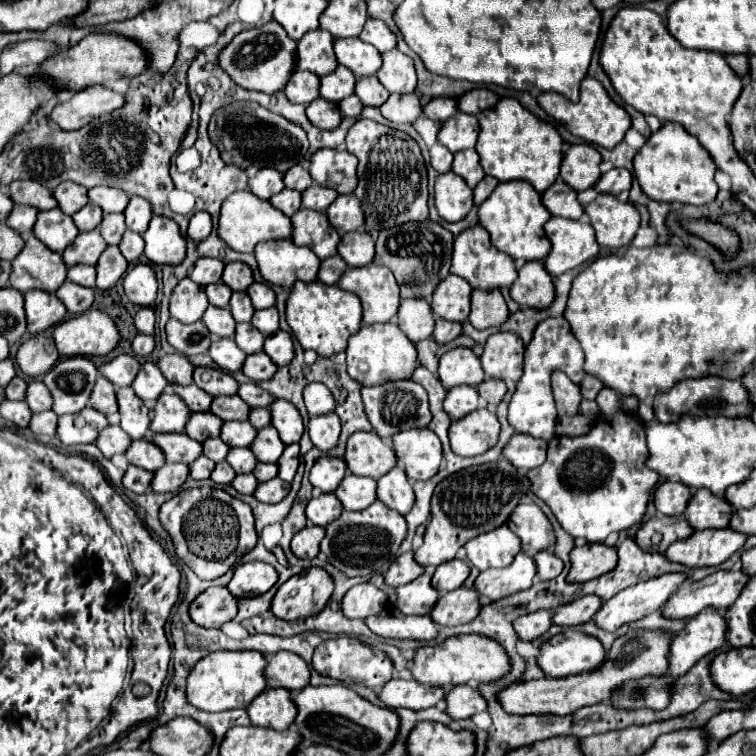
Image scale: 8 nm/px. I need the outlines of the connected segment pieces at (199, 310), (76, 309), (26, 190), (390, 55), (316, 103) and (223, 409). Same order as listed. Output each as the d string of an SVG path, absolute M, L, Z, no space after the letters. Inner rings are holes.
M182 279L170 297L170 315L182 323L200 321L208 307L204 287L196 285L192 279Z
M66 281L58 291L56 297L66 305L66 309L74 315L80 315L92 307L94 301L94 291L82 285L76 285L72 281Z
M14 181L10 183L10 197L14 203L30 205L30 207L56 207L54 195L40 185L38 181Z
M398 49L382 53L378 81L388 93L412 93L416 89L416 71L412 59Z
M322 97L314 99L308 107L306 107L306 115L310 119L310 123L318 129L336 129L342 121L342 113L338 109L336 103L330 103Z
M234 395L234 397L214 397L210 411L220 419L222 417L246 417L248 419L250 407L238 395Z

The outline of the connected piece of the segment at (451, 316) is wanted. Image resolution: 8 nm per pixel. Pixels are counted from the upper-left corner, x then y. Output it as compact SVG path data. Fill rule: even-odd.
M448 275L440 285L436 285L436 291L432 295L432 311L436 317L446 321L464 321L470 313L470 293L468 281Z

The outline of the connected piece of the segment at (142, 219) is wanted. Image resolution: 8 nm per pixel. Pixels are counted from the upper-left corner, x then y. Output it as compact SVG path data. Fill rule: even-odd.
M130 197L130 203L124 209L124 217L126 217L126 227L142 235L150 223L150 219L152 219L152 209L146 203L146 199Z

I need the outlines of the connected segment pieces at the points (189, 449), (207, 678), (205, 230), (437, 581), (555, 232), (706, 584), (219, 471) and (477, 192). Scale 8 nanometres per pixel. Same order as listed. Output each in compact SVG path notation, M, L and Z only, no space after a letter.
M186 433L154 435L152 441L162 449L166 463L186 463L186 465L190 465L198 455L202 455L202 445L194 439L190 439Z
M214 651L192 667L186 681L188 703L200 711L210 713L244 709L254 697L258 697L266 689L264 667L266 659L258 651Z
M198 211L194 213L194 217L190 219L190 227L188 227L188 237L194 241L204 241L212 231L212 219L206 211Z
M452 559L452 561L446 561L436 567L436 573L432 577L432 587L436 591L450 593L450 591L462 587L462 583L466 581L468 575L470 575L470 567L464 561Z
M552 217L544 225L544 233L550 241L550 253L544 259L544 267L552 277L566 273L586 261L598 257L598 243L590 223Z
M716 571L700 581L686 581L664 603L662 613L668 619L692 619L704 607L728 609L748 583L742 571Z
M216 463L216 467L214 467L214 471L212 471L212 475L210 475L210 479L214 481L214 483L218 483L218 485L228 485L232 479L236 477L236 473L234 473L234 469L230 467L230 463Z
M484 177L484 179L476 185L476 189L474 189L474 205L480 205L480 203L494 191L496 185L498 185L498 179L494 179L494 177Z

